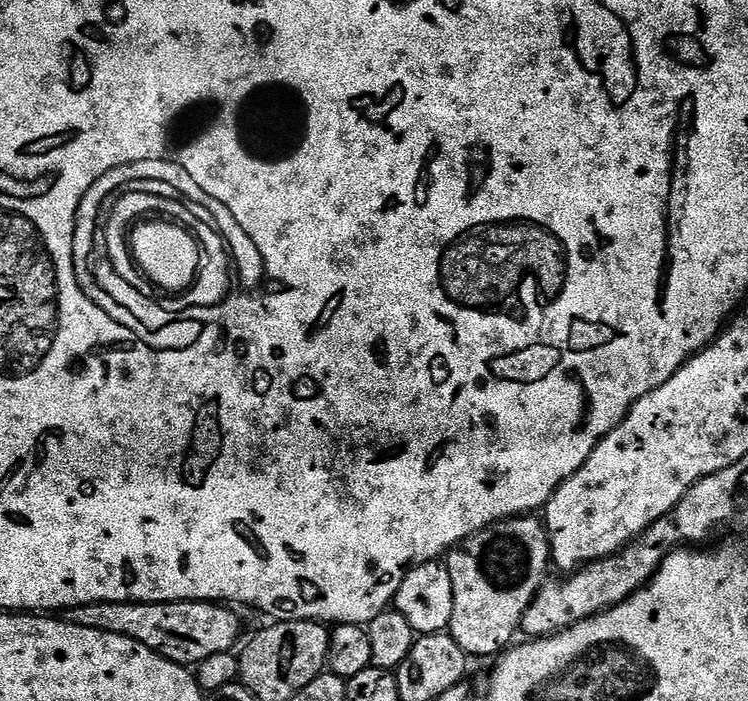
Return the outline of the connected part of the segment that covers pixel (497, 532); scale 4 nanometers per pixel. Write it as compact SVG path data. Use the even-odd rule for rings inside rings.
M532 514L483 528L447 553L450 586L454 586L454 614L450 614L448 632L469 658L495 657L515 641L526 610L549 579L551 558L548 529Z

